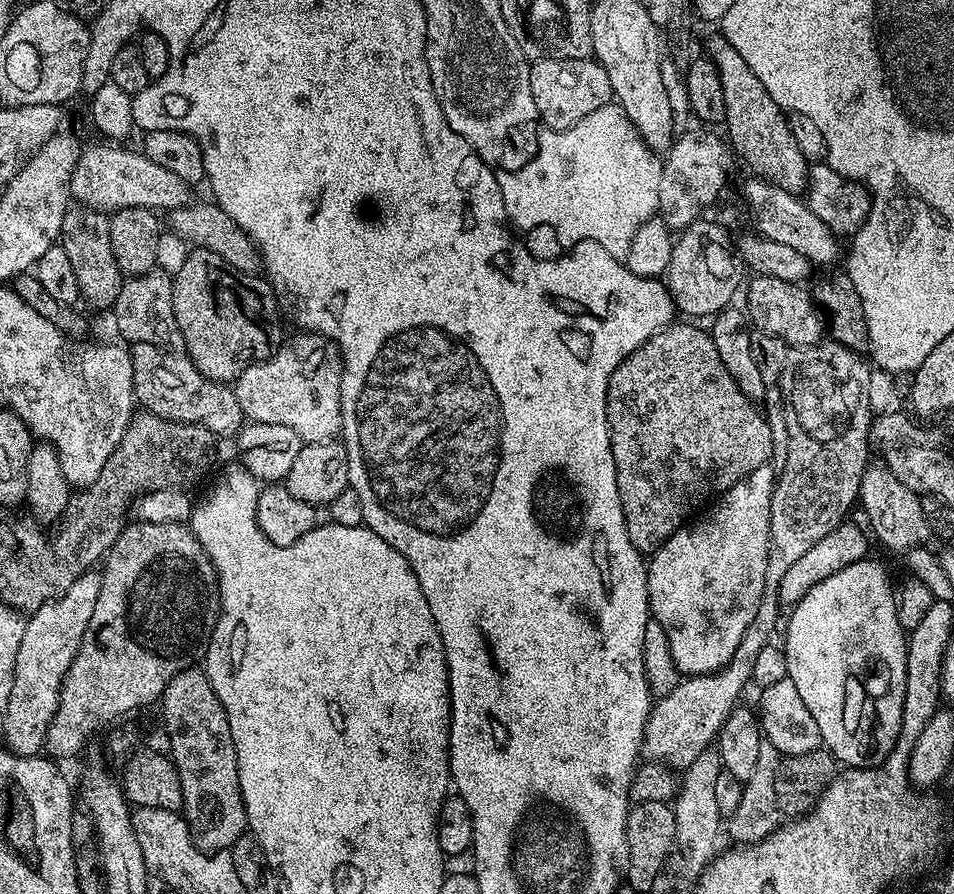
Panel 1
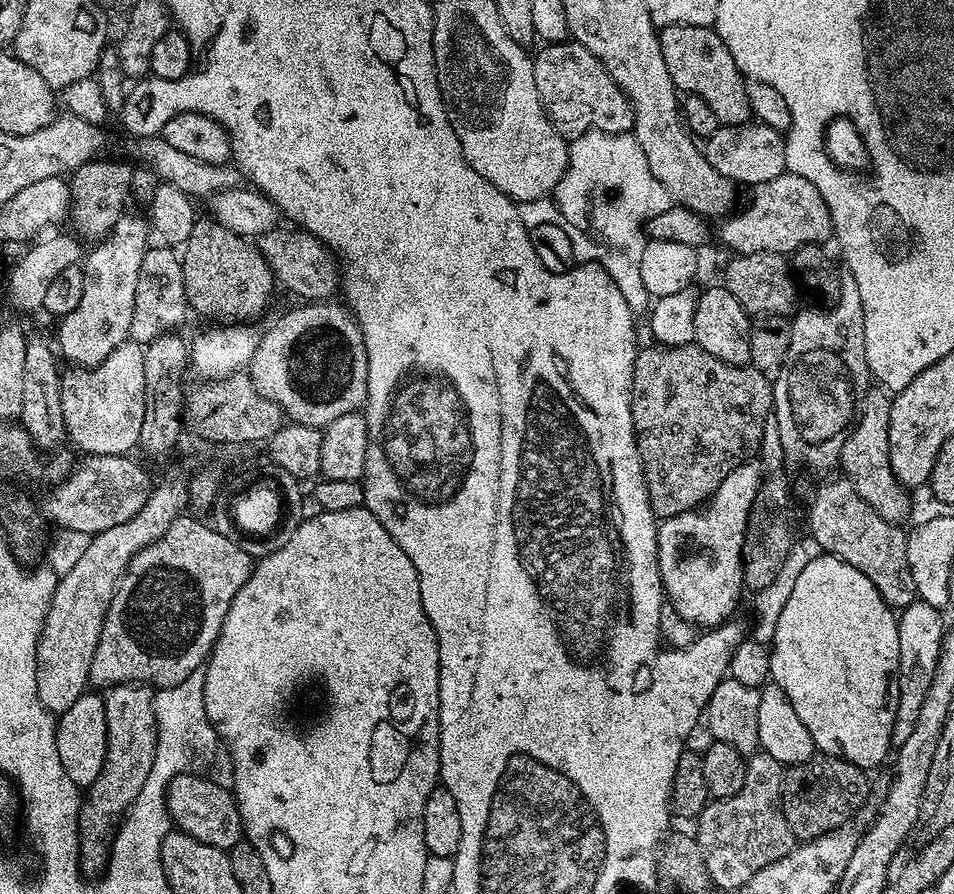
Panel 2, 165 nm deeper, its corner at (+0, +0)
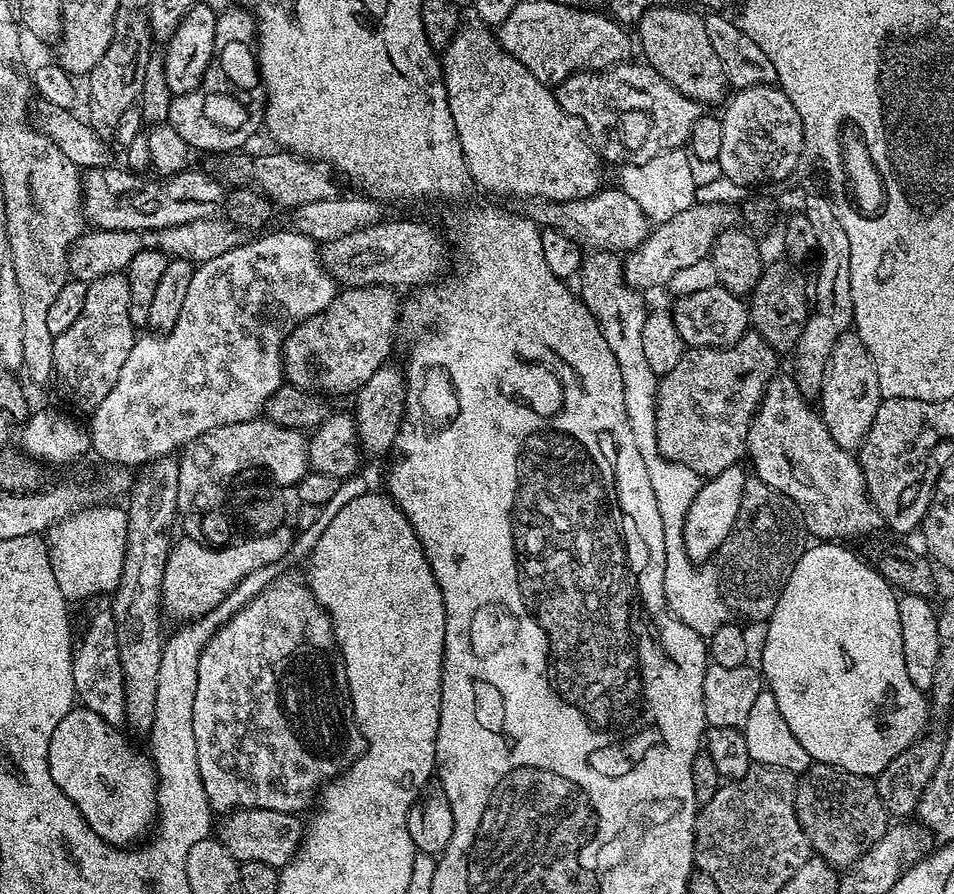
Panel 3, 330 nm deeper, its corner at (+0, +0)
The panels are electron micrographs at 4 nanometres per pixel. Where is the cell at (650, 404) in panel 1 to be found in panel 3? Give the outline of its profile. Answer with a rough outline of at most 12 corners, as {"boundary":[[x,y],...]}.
{"boundary":[[755,330],[688,348],[656,437],[702,478],[737,467],[778,353]]}

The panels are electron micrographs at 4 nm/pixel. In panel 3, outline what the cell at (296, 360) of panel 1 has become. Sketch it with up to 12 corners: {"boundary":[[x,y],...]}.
{"boundary":[[391,287],[344,288],[284,343],[284,379],[355,394],[385,367]]}

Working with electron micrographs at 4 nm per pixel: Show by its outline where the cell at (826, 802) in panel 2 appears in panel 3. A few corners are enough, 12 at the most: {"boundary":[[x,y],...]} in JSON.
{"boundary":[[809,763],[796,782],[813,853],[843,870],[890,827],[871,776]]}

